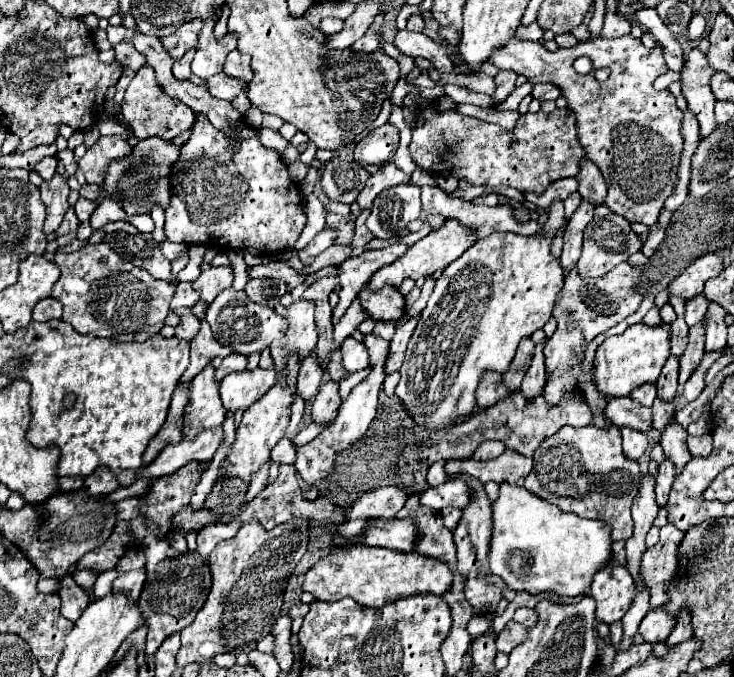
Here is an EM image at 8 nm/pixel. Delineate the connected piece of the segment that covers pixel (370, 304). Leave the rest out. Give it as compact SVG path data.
M388 285L380 291L368 291L368 287L364 287L360 291L360 305L376 321L398 321L406 311L404 295Z

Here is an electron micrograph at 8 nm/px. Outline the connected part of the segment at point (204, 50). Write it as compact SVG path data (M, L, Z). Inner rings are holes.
M202 29L200 47L196 49L192 61L192 73L200 79L208 79L222 71L226 55L236 49L236 35L224 35L222 39L214 37L214 29Z

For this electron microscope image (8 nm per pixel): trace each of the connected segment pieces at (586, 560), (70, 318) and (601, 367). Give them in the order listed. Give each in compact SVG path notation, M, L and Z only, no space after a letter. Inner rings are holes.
M508 483L500 485L500 497L496 499L494 507L494 533L490 543L488 561L492 573L498 575L506 587L514 591L528 591L538 595L540 591L556 591L560 595L588 595L592 577L604 569L612 559L612 527L604 521L596 519L582 519L574 513L564 513L560 507L534 497L524 487L512 487Z
M88 243L86 247L80 249L80 253L60 255L60 259L64 259L64 263L60 263L62 275L52 289L52 297L64 305L62 321L70 323L78 333L82 335L94 333L96 337L110 337L124 341L146 341L156 333L160 333L160 329L164 327L164 319L170 311L170 299L174 297L176 291L174 283L154 279L148 271L134 267L122 255L112 251L112 247L108 247L106 243L100 245Z
M636 323L628 327L622 335L608 337L596 349L596 389L610 397L628 397L630 391L644 383L656 383L660 371L670 357L670 325L648 327L646 323Z

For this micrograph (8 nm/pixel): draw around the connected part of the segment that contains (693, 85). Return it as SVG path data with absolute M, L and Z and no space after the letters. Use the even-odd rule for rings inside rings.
M692 49L682 71L682 95L688 99L688 107L700 121L700 135L710 135L718 123L714 119L716 97L710 89L710 77L714 69L708 65L706 55L698 49Z

